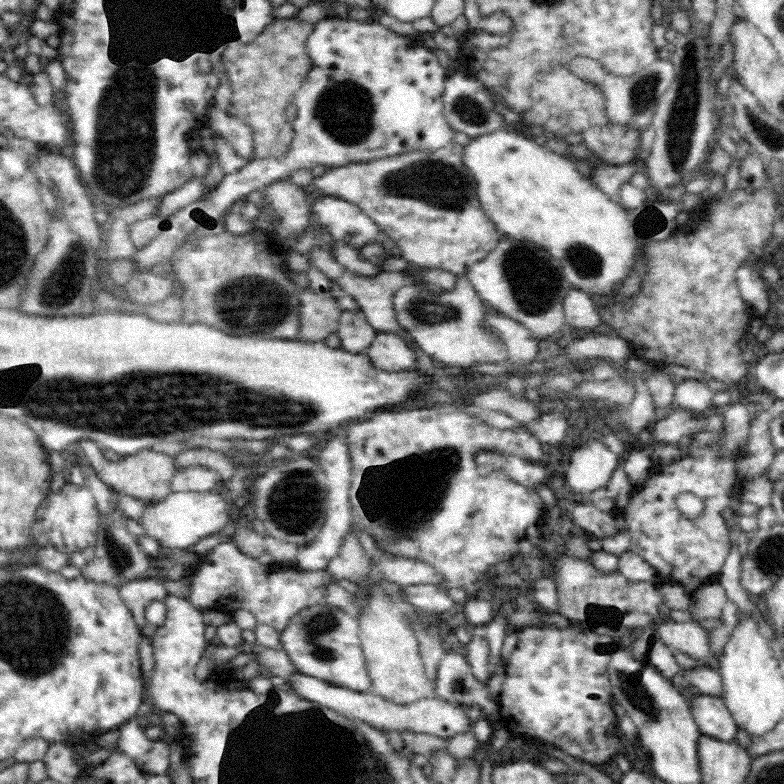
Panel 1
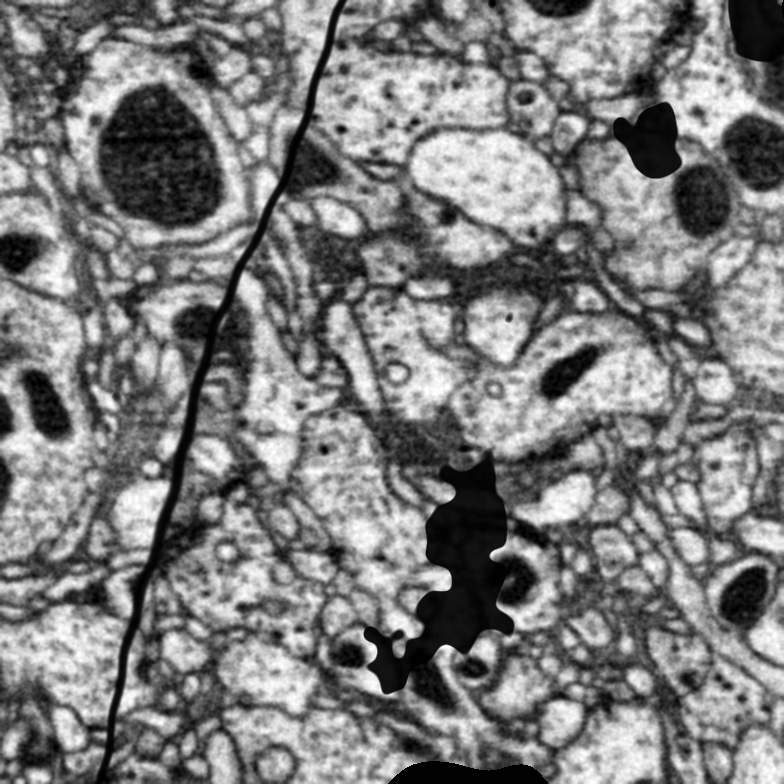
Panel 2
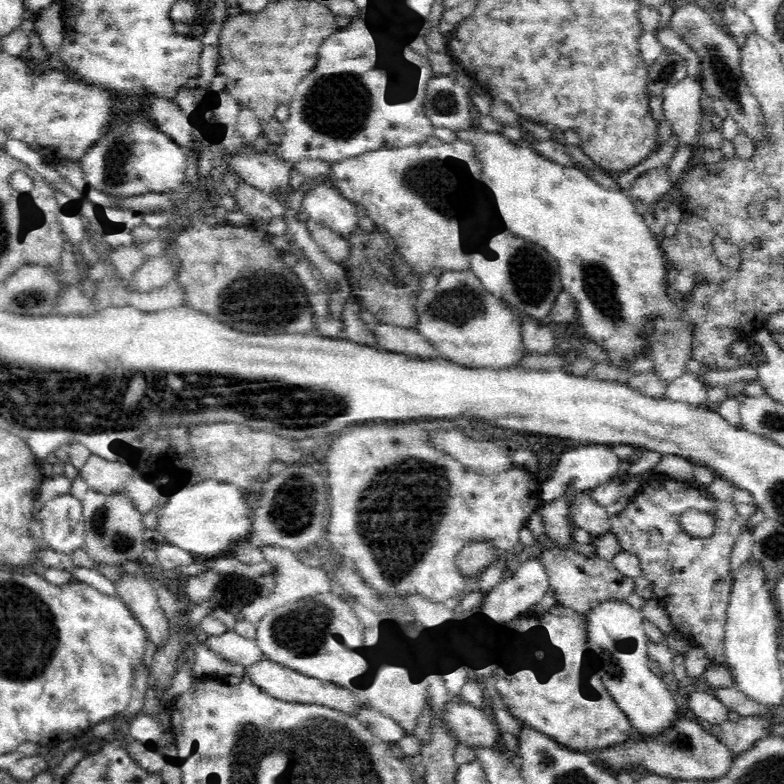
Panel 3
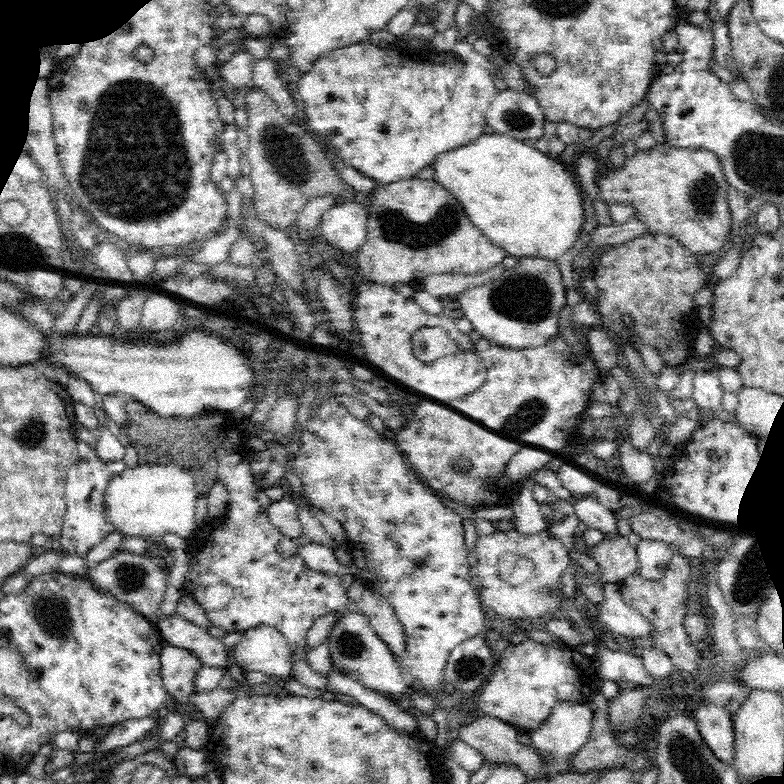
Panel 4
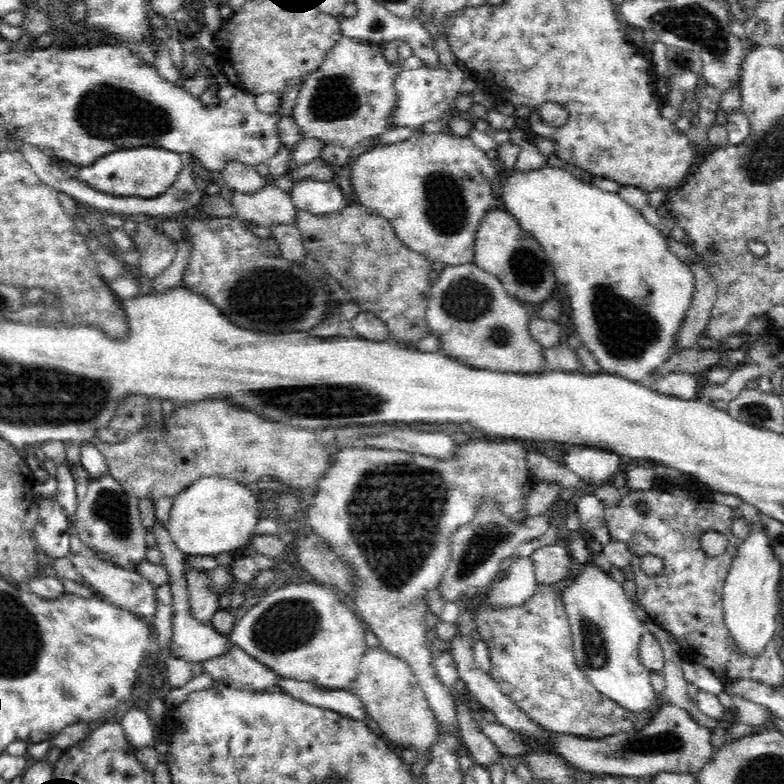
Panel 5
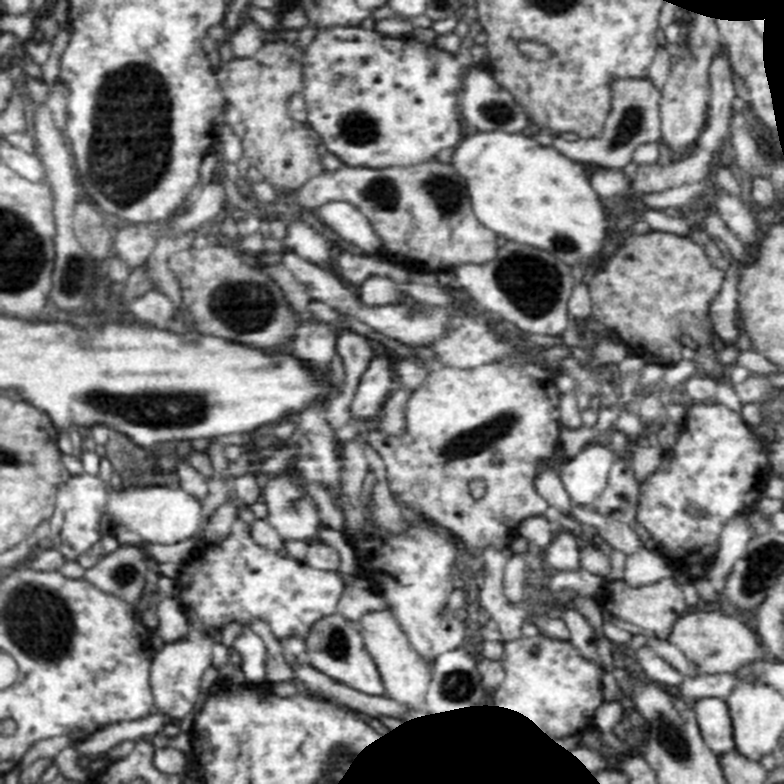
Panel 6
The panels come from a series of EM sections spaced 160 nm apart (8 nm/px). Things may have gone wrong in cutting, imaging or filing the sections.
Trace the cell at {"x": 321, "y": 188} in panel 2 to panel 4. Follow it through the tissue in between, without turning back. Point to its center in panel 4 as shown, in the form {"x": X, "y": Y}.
{"x": 289, "y": 168}

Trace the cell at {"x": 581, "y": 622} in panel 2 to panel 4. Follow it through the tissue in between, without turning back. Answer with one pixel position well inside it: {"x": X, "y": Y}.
{"x": 616, "y": 615}

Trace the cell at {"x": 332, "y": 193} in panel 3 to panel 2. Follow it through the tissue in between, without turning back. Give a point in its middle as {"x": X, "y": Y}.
{"x": 336, "y": 217}

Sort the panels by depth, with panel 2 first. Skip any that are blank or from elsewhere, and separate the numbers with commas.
2, 4, 6, 1, 3, 5

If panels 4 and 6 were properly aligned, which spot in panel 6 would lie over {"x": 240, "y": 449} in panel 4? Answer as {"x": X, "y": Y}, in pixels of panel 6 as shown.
{"x": 236, "y": 462}

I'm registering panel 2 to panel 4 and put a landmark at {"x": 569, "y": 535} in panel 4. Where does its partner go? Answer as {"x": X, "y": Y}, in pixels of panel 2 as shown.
{"x": 561, "y": 546}

